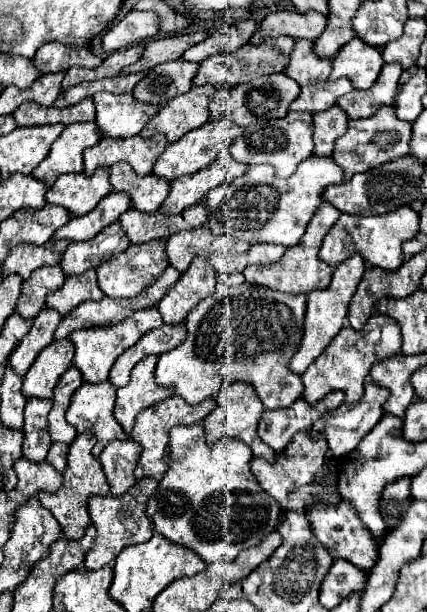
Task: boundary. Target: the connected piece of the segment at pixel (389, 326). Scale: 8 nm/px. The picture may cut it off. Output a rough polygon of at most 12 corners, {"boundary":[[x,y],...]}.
{"boundary":[[395,319],[343,327],[303,379],[305,401],[330,391],[351,402],[377,361],[397,355]]}

